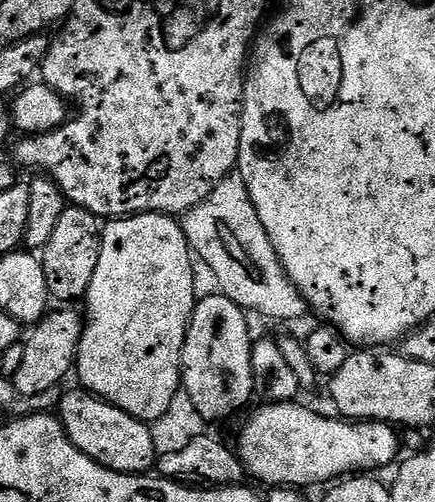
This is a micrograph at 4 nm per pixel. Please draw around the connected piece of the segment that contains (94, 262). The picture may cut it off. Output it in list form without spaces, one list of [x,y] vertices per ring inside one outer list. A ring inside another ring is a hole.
[[[65,206],[62,218],[42,252],[48,294],[53,300],[61,299],[64,302],[61,304],[72,305],[75,299],[83,300],[87,296],[90,281],[94,281],[94,269],[98,269],[101,230],[102,223],[97,215],[81,207]]]

